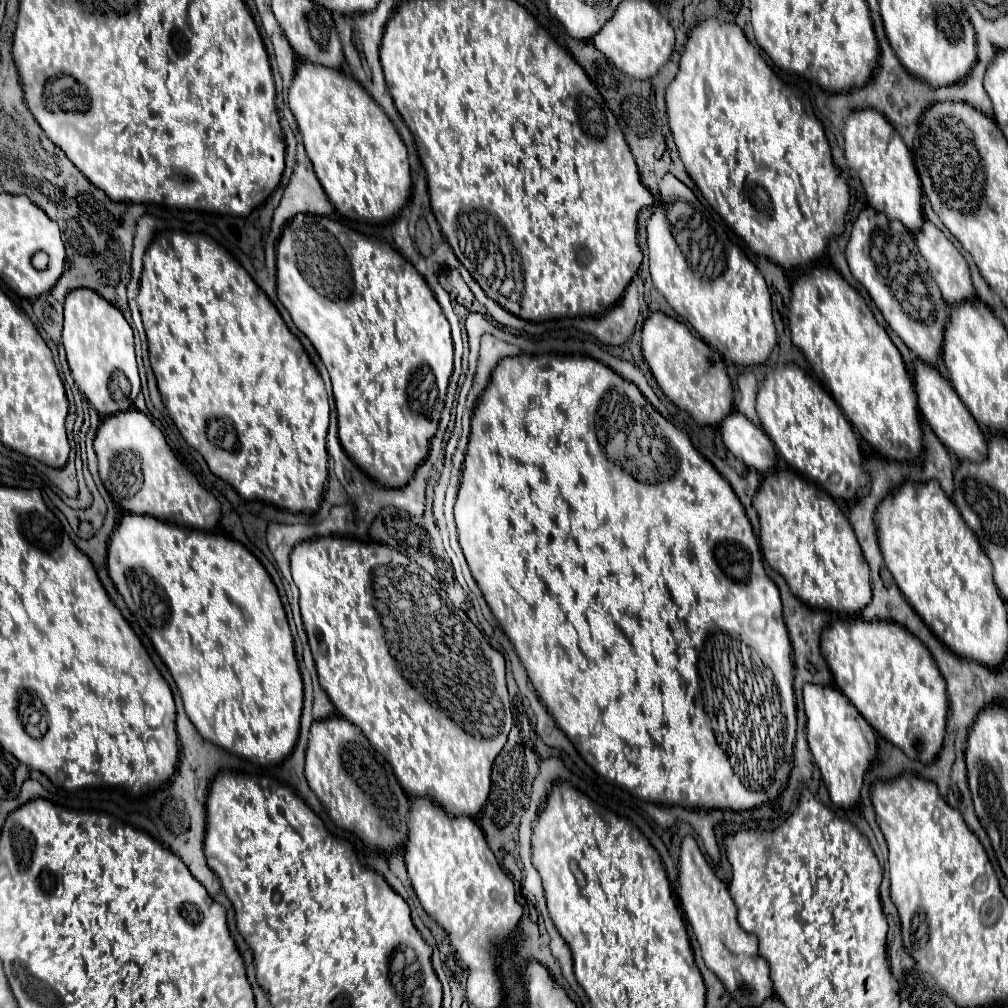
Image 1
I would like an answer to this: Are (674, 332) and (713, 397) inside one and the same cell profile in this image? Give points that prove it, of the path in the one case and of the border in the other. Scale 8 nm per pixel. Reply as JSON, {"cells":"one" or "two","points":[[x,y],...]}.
{"cells":"one","points":[[696,365]]}

